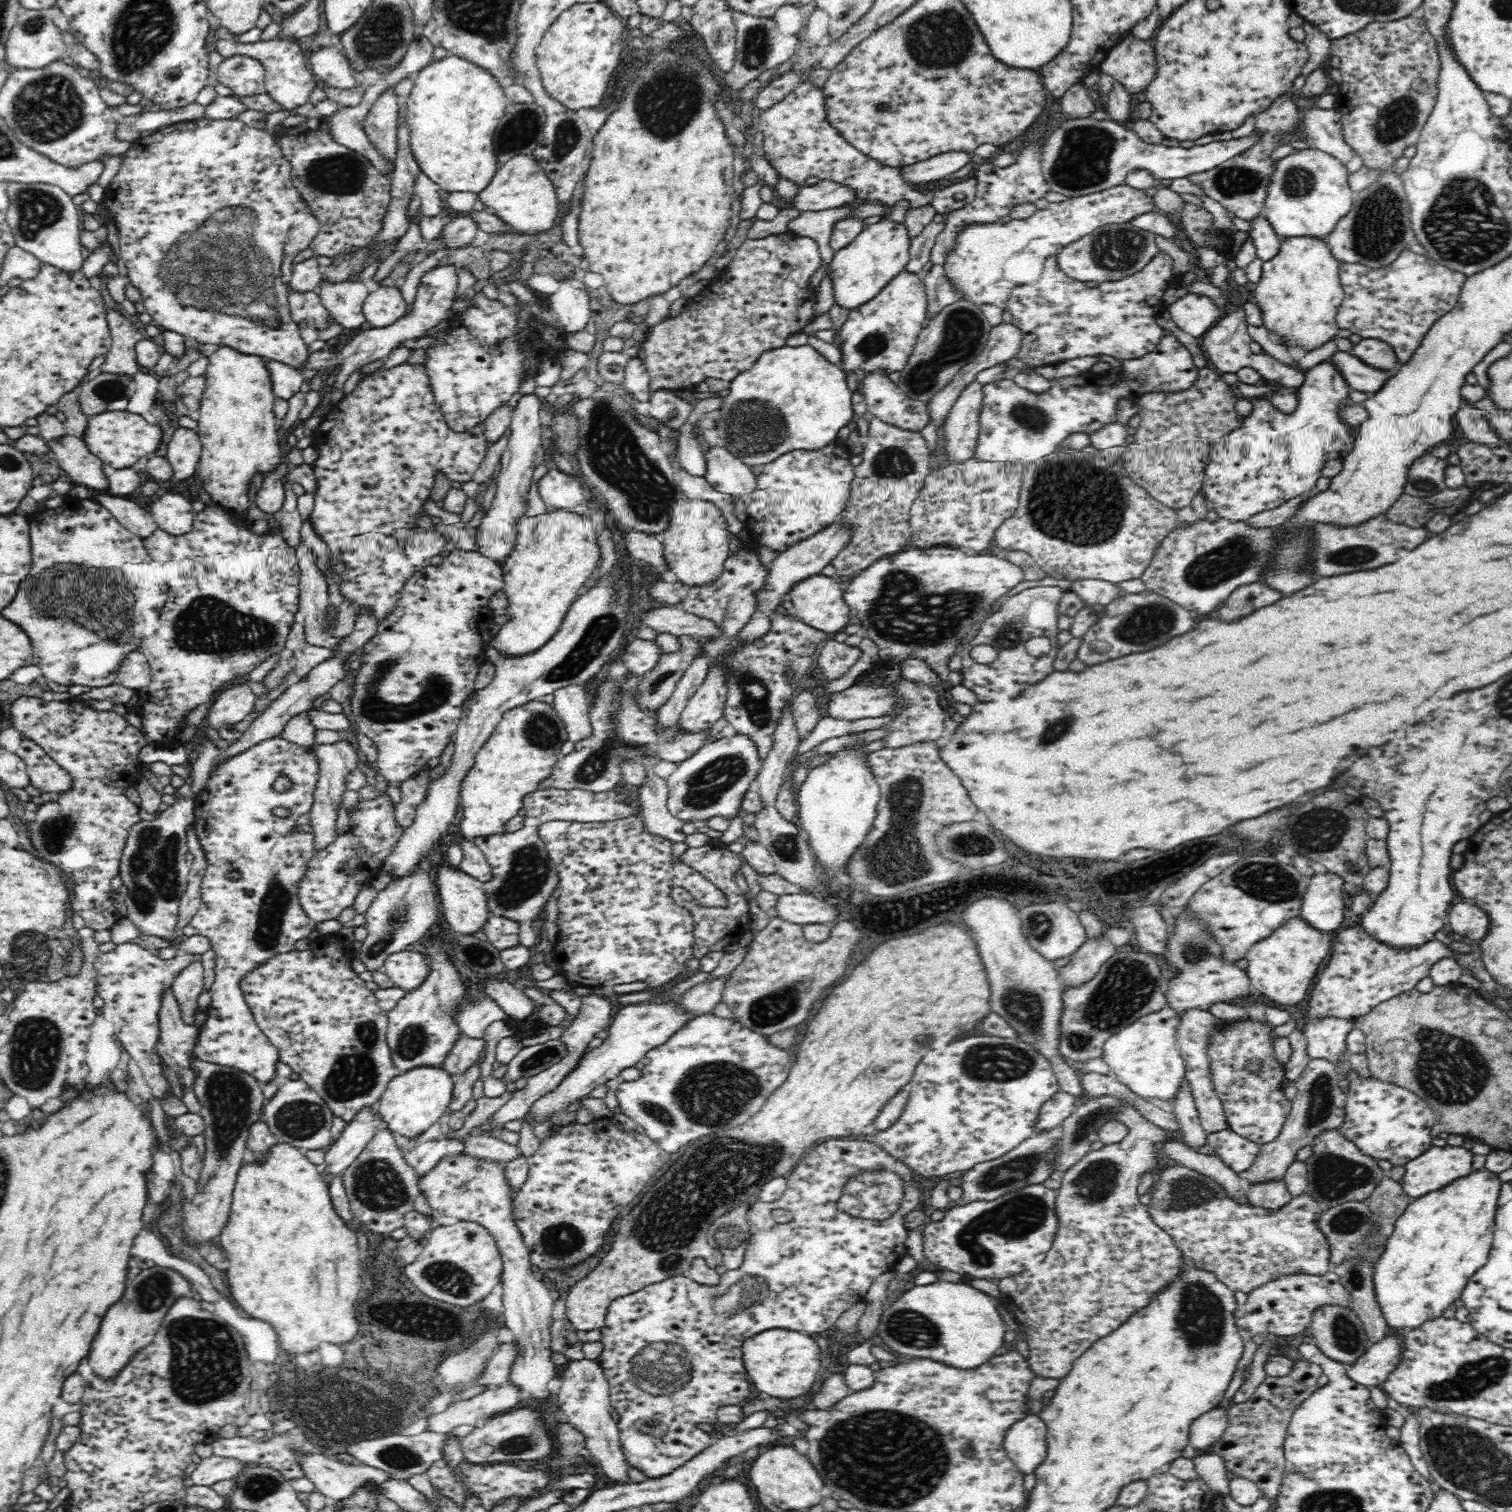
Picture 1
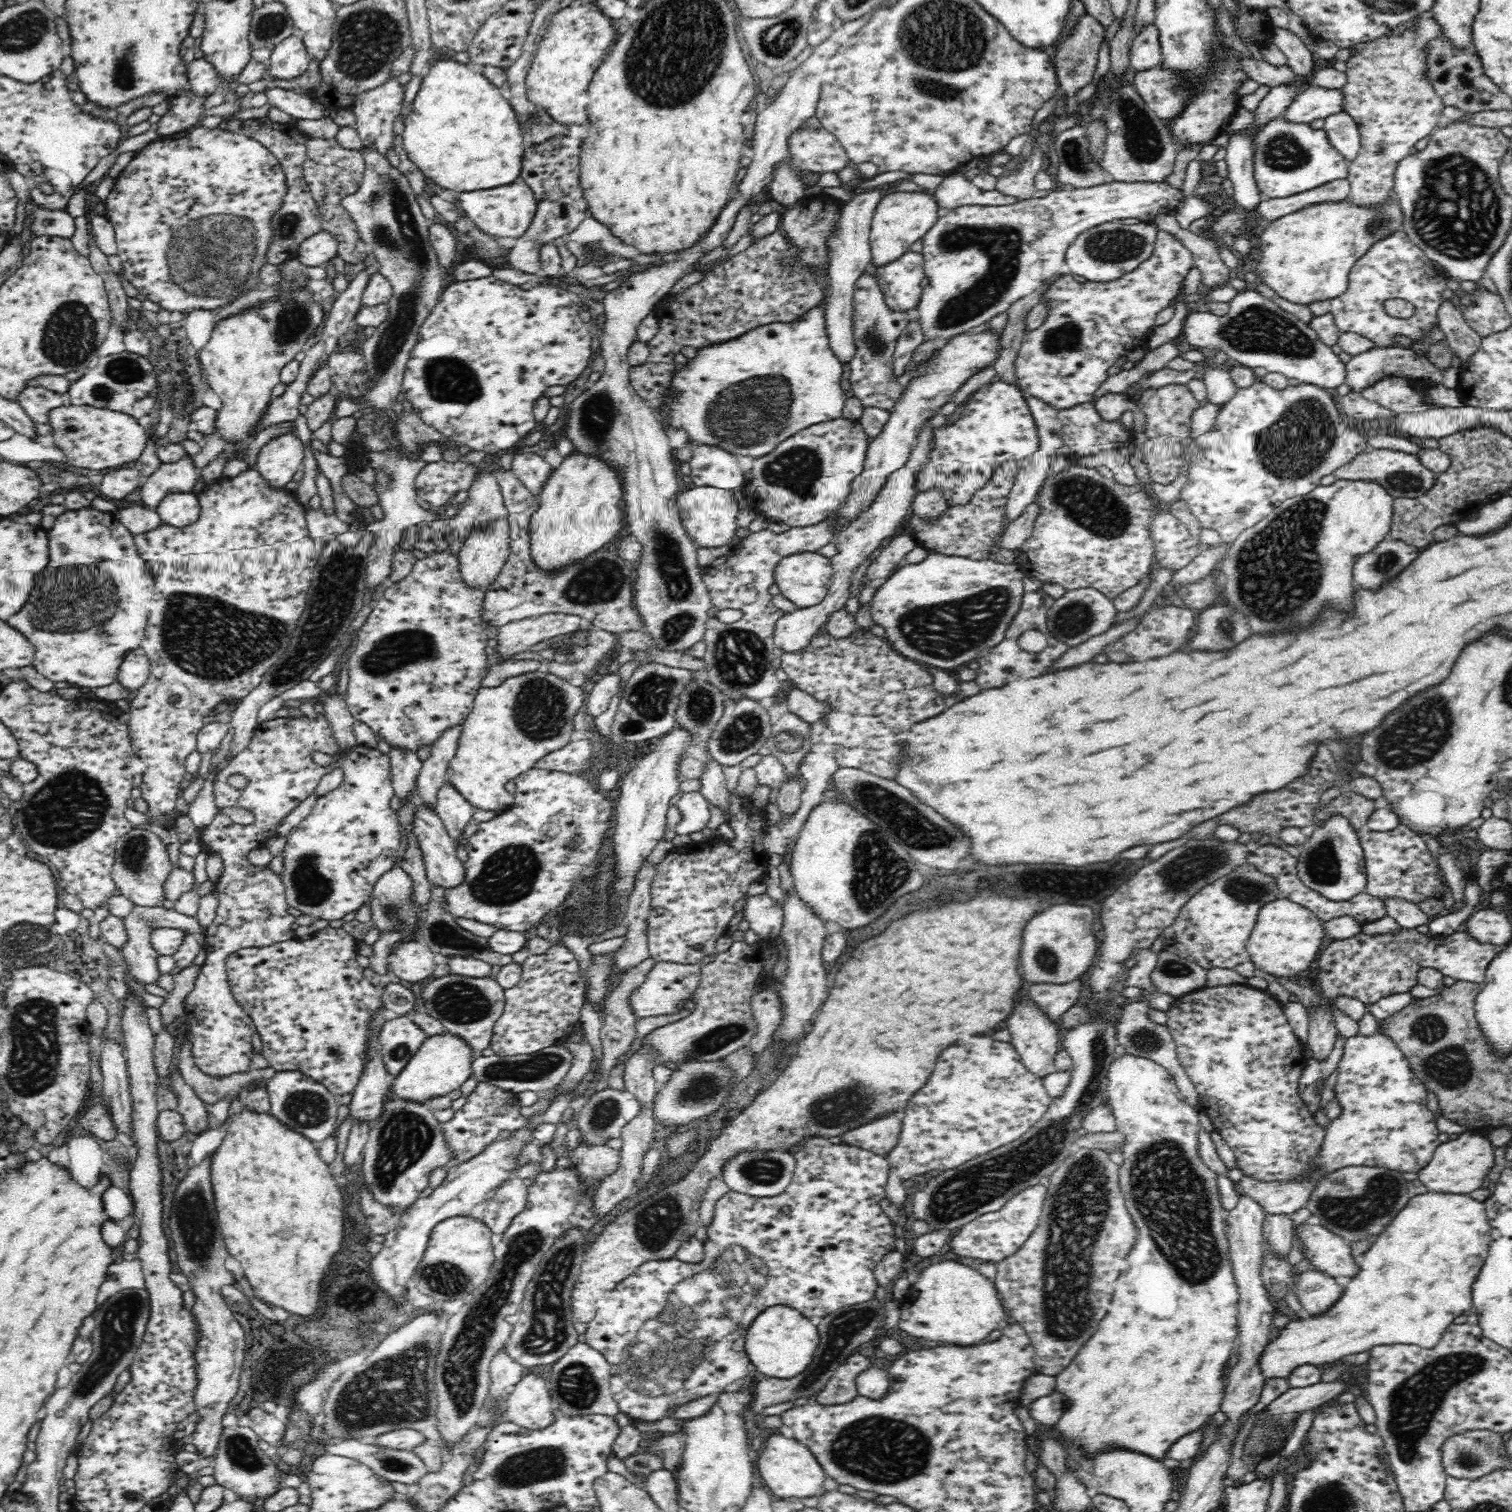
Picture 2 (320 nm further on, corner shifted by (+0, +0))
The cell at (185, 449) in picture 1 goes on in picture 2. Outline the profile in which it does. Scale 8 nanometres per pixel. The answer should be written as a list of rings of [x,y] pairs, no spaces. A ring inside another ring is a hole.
[[[189,455],[175,463],[162,463],[140,486],[142,502],[156,509],[166,495],[191,492],[200,478],[201,470],[194,467]]]

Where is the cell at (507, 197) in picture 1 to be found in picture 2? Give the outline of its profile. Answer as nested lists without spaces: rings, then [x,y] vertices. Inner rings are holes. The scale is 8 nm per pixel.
[[[522,180],[508,186],[488,190],[473,190],[458,194],[458,201],[466,217],[475,222],[476,227],[494,238],[516,238],[524,235],[531,226],[537,212],[537,201],[530,187]]]

